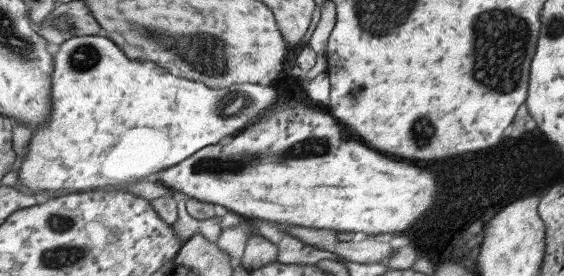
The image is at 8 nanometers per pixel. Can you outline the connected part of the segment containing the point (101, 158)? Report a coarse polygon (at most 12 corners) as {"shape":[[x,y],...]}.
{"shape":[[105,34],[55,54],[30,195],[126,185],[239,134],[271,84],[213,89]]}

